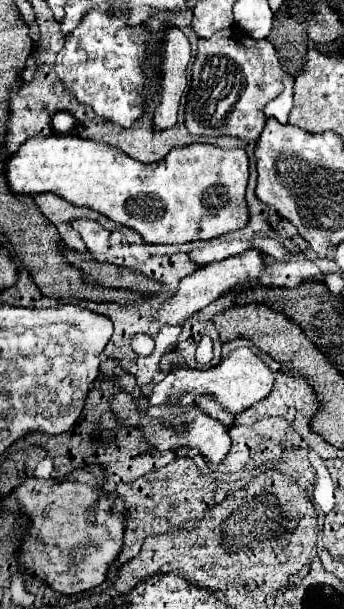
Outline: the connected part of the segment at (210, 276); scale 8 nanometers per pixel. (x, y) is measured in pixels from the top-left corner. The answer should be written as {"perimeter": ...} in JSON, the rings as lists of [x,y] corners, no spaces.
{"perimeter":[[[246,250],[240,256],[230,256],[226,260],[206,264],[206,266],[198,268],[194,274],[182,278],[182,282],[178,286],[178,292],[172,296],[172,300],[168,300],[168,302],[164,302],[160,306],[156,320],[162,322],[162,324],[180,324],[180,322],[188,320],[188,316],[192,316],[194,312],[206,308],[218,296],[222,296],[228,290],[232,290],[238,282],[244,282],[246,278],[256,278],[264,270],[266,270],[266,266],[264,266],[262,256],[260,256],[258,250]]]}

